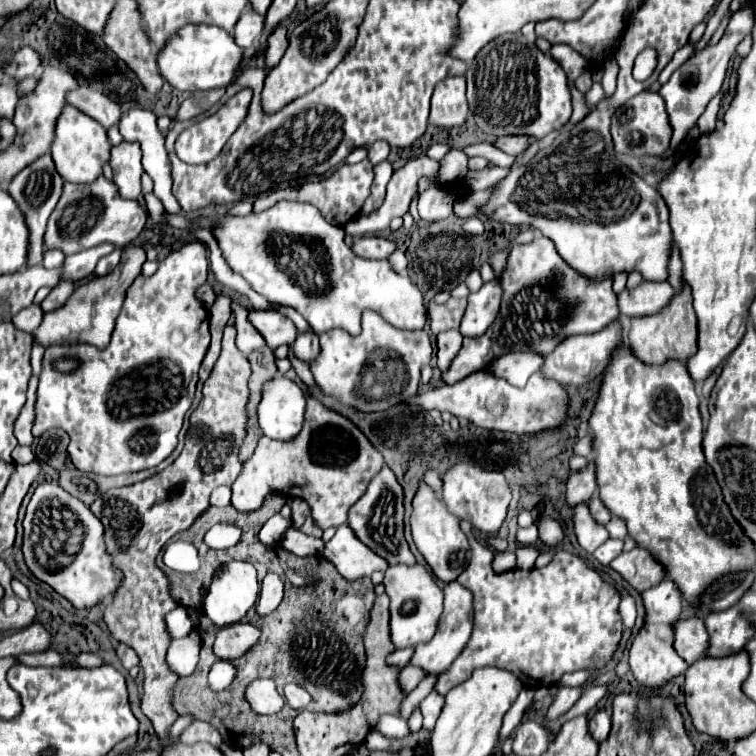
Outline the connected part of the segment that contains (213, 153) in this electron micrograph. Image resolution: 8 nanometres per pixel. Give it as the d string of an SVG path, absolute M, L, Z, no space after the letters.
M239 91L217 113L213 113L211 117L205 117L199 123L193 123L191 127L187 127L177 137L177 143L175 143L179 159L185 163L209 163L211 159L215 159L219 155L219 151L223 149L223 145L229 141L229 137L235 133L239 123L245 119L249 103L251 103L251 91Z

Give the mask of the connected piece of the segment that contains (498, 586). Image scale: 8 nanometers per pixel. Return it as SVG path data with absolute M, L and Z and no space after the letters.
M461 521L460 525L468 536L472 558L469 567L457 577L457 581L463 587L471 589L475 595L473 599L475 629L463 653L453 661L453 665L445 673L439 675L435 691L445 695L451 687L469 679L473 669L479 665L493 665L493 667L507 669L517 677L521 677L525 685L537 687L539 683L553 685L565 673L573 673L581 669L599 671L611 661L623 631L621 617L619 617L621 595L607 581L603 581L595 569L587 567L587 563L583 563L581 557L577 555L571 555L567 551L557 551L551 563L545 565L543 569L529 569L529 571L511 569L505 571L503 575L497 575L491 569L491 549L476 540L471 532L471 523Z

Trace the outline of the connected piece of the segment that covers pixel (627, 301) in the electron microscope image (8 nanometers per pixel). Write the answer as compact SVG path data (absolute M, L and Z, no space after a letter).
M643 281L635 289L625 289L619 295L619 311L627 317L645 317L659 313L669 299L675 295L675 289L669 283L647 283Z

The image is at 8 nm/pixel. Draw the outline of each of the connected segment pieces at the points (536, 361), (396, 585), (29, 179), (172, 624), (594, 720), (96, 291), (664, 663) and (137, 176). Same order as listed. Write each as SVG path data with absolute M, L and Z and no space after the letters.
M521 351L521 353L507 353L503 357L497 357L491 365L491 371L497 377L509 379L511 385L515 387L523 387L527 383L527 379L541 369L545 357L541 357L539 353L529 353L529 351Z
M393 565L385 571L383 585L391 599L391 639L397 649L429 641L437 631L437 621L443 609L443 589L437 585L433 573L423 565Z
M51 155L39 157L39 161L33 161L17 177L13 177L13 181L7 187L9 195L15 199L15 203L19 205L19 209L25 215L25 221L27 221L27 229L29 229L29 265L37 265L37 263L43 261L43 233L45 233L45 227L47 227L47 219L49 219L51 211L55 209L55 205L61 197L61 189L63 189L63 179L57 173Z
M179 605L175 611L171 611L167 615L167 627L169 627L169 633L173 639L185 637L189 631L193 631L193 623L191 623L187 609L183 605Z
M603 707L589 720L589 735L597 742L605 741L611 730L611 713Z
M141 247L127 249L127 253L121 255L121 261L117 269L113 269L113 273L105 277L95 277L79 285L63 307L45 313L41 325L33 331L33 339L45 349L51 345L77 345L77 343L87 343L95 345L97 349L105 349L109 345L115 319L121 311L125 291L133 283L133 279L141 273L143 263L145 263L145 251Z
M663 579L659 585L647 589L641 593L643 607L645 607L645 623L633 637L631 649L629 649L629 665L635 675L635 679L645 687L661 687L665 681L673 679L675 675L681 675L687 671L687 663L677 655L673 647L675 637L675 623L681 621L681 593L677 591L675 583L669 579Z
M123 141L111 149L111 167L115 175L115 185L119 187L121 197L139 199L141 195L141 149L137 143Z

